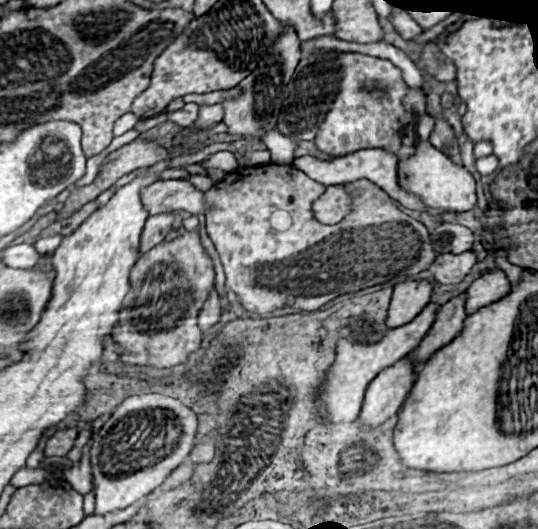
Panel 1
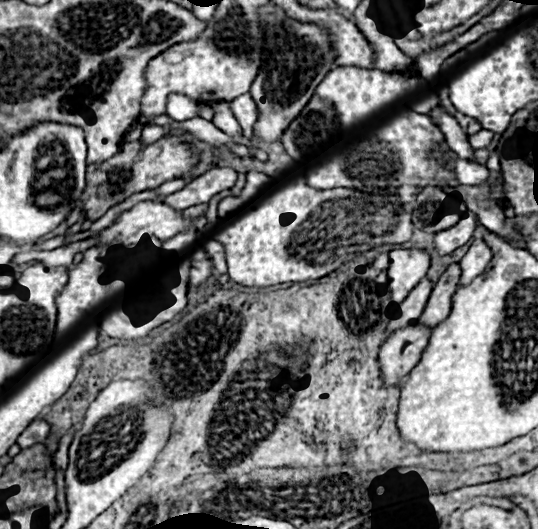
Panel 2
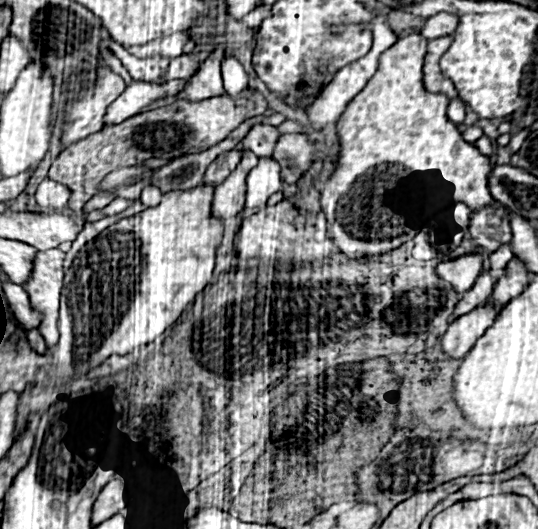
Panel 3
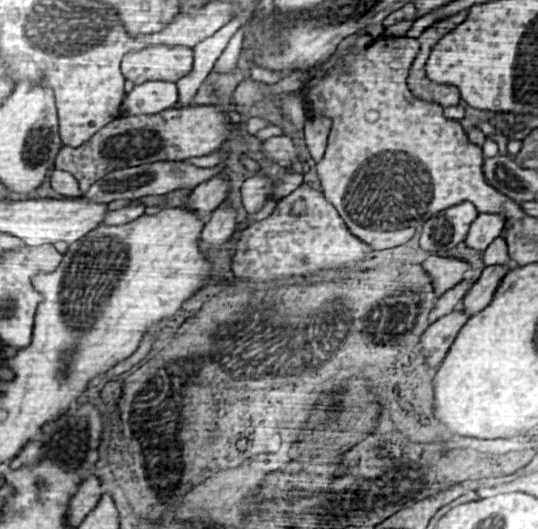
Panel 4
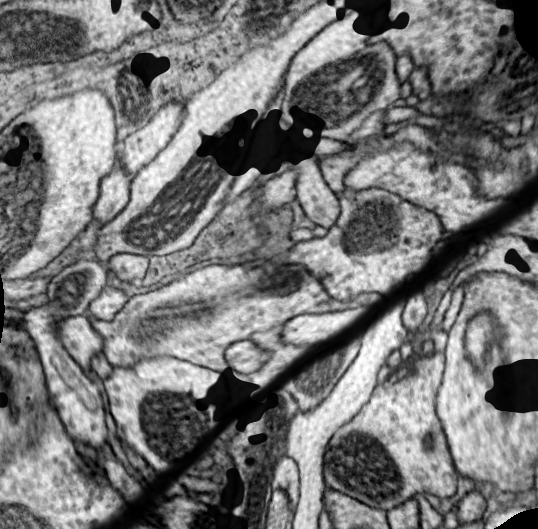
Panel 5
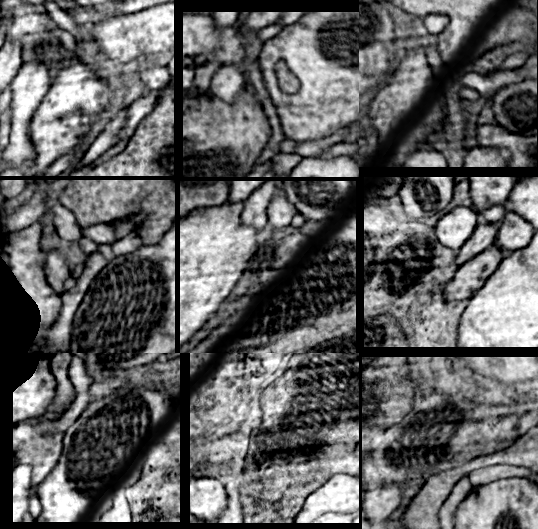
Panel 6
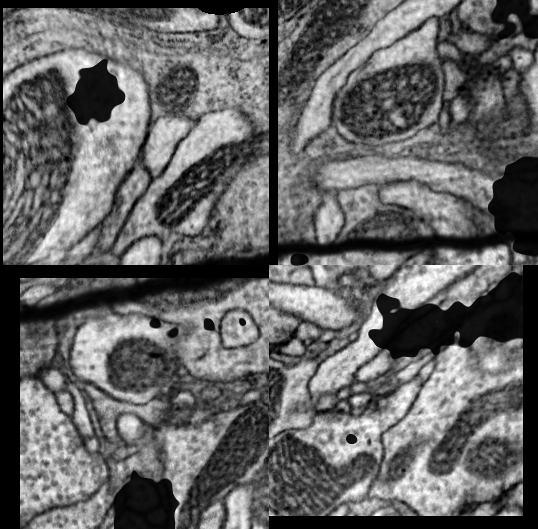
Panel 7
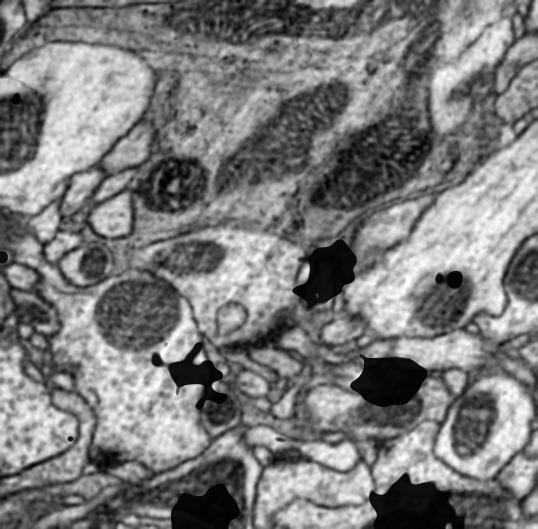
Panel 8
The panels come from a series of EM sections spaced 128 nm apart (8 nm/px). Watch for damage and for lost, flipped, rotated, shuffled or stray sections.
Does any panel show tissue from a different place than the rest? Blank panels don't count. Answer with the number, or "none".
none

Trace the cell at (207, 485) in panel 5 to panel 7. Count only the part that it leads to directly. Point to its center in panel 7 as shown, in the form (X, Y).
(130, 429)

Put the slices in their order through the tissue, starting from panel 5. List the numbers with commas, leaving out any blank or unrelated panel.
5, 7, 1, 2, 8, 4, 3, 6

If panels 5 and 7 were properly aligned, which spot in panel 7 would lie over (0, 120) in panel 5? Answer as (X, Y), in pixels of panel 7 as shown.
(43, 38)

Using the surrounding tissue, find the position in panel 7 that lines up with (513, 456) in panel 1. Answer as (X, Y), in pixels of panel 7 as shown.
(25, 75)

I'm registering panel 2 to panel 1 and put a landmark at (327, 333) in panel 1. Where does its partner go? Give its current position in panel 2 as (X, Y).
(326, 312)

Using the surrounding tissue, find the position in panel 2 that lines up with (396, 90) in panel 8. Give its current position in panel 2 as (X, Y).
(165, 442)

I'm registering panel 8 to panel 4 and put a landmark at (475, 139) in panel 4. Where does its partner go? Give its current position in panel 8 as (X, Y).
(42, 347)

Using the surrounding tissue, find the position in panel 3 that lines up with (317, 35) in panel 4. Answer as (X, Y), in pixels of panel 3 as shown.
(322, 35)

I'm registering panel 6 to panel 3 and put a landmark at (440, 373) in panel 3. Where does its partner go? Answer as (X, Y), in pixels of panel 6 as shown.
(431, 341)

